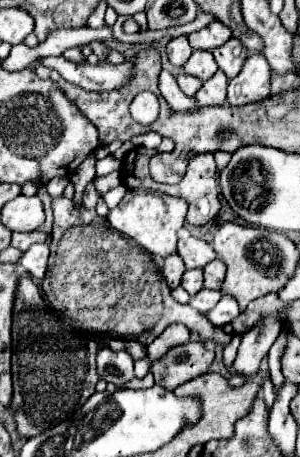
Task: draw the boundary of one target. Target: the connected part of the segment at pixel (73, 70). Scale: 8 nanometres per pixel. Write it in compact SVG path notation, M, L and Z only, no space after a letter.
M48 56L40 58L40 64L54 68L56 72L62 74L64 80L82 86L92 92L110 92L114 88L120 88L124 82L128 82L132 64L110 64L110 62L98 62L98 64L88 64L88 62L70 62L64 56Z

